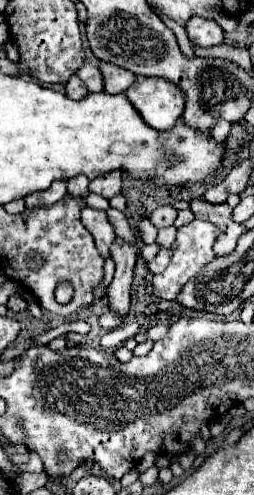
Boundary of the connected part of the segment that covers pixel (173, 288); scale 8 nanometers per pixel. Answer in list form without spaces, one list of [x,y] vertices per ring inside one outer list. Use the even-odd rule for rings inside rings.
[[[192,220],[190,224],[178,228],[178,236],[172,244],[172,260],[168,264],[168,268],[162,274],[156,274],[152,278],[152,292],[154,296],[162,298],[162,300],[174,300],[176,294],[182,290],[182,286],[196,274],[202,272],[204,264],[208,264],[210,260],[216,258],[212,244],[218,236],[218,228],[210,222],[202,222],[202,220]]]

